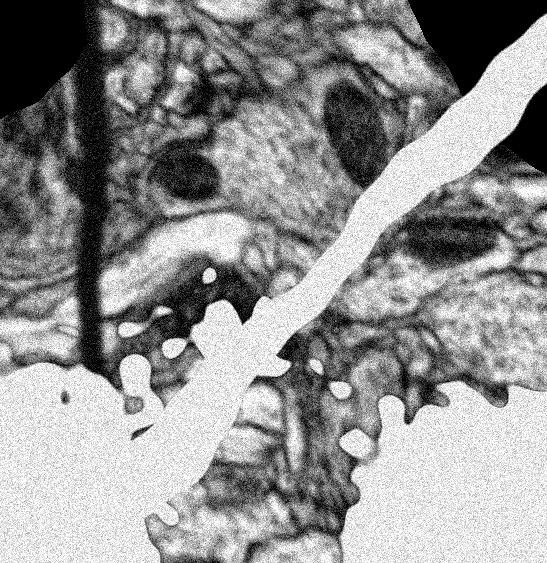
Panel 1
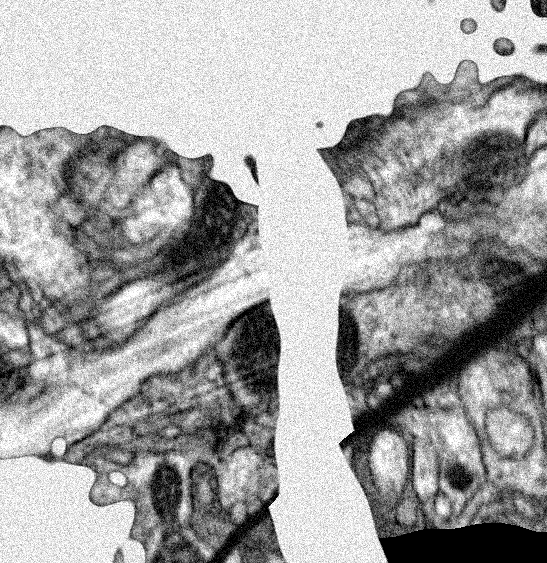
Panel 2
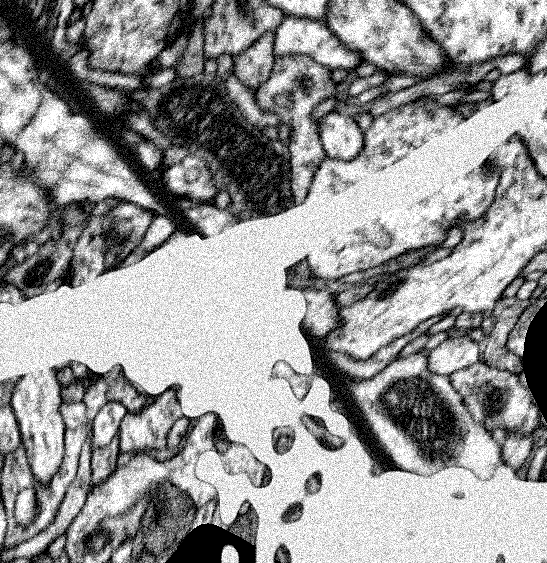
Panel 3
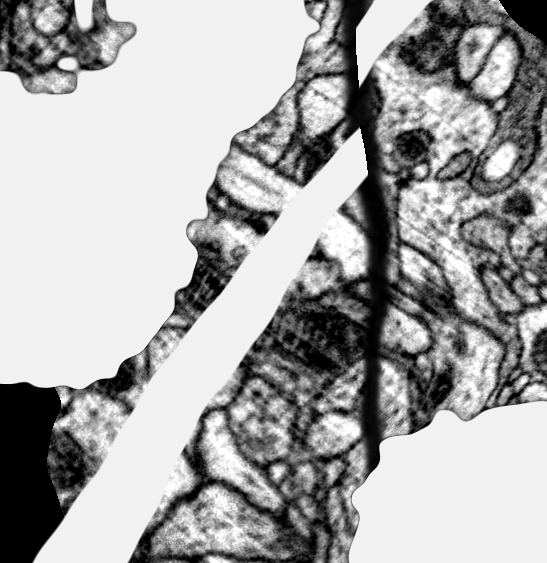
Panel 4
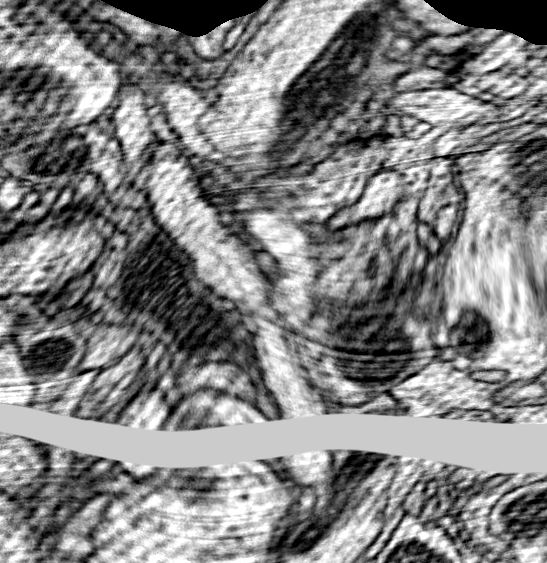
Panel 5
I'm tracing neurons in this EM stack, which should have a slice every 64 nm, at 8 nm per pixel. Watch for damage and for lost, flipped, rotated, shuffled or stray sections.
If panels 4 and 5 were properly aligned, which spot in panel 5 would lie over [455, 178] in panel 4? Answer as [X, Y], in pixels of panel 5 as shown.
[482, 382]

